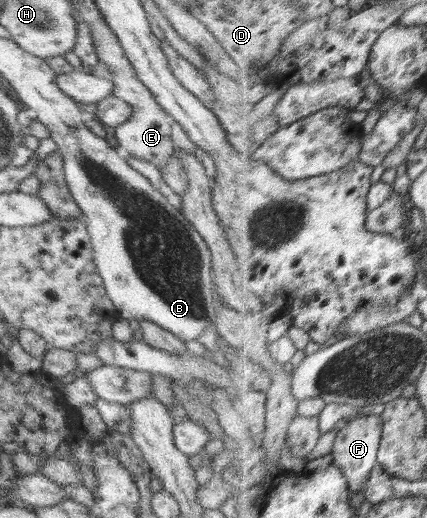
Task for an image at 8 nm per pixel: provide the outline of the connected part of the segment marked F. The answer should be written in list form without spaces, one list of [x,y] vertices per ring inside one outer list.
[[[379,415],[359,416],[349,424],[349,428],[338,433],[332,452],[333,463],[343,468],[352,491],[363,491],[371,481],[371,475],[379,463],[380,446],[384,438],[383,421]]]

